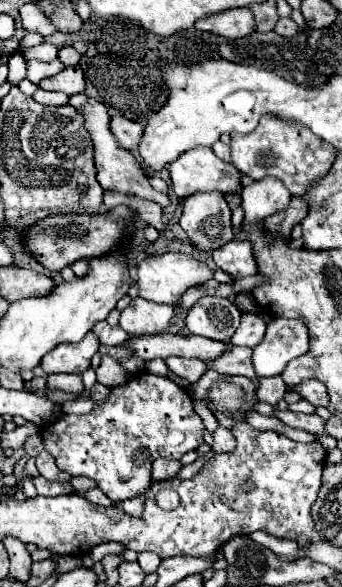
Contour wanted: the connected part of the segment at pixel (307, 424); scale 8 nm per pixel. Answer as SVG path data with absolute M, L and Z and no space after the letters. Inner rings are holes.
M275 410L275 416L285 422L291 428L299 428L311 434L325 434L323 432L323 418L319 418L317 414L293 414L289 410Z

